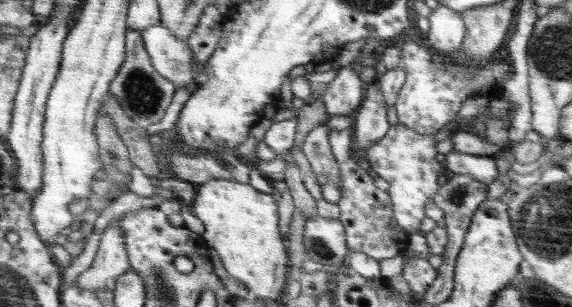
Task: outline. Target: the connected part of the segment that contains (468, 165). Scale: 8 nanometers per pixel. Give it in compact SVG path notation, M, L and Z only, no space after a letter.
M447 153L444 168L451 172L473 176L475 181L488 185L497 177L497 167L491 156L475 156L463 153Z

